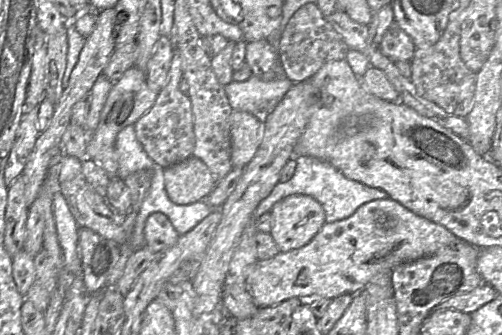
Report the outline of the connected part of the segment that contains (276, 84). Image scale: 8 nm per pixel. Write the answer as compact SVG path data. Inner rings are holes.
M252 75L246 81L233 80L225 86L225 91L233 110L245 111L264 120L293 84L287 77L264 81Z

